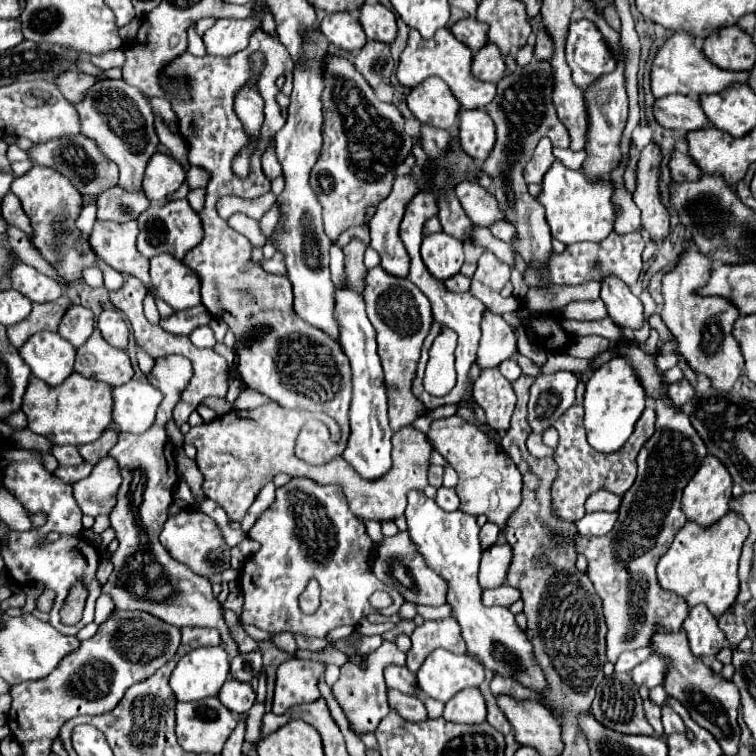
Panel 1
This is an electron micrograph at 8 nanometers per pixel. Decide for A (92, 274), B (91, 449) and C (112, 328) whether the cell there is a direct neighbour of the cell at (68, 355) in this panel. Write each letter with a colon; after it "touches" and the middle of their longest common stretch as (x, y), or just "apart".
A: apart
B: apart
C: apart

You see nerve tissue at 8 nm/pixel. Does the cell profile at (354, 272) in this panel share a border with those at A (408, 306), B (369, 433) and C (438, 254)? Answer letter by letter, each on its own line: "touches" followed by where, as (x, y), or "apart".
A: touches (365, 281)
B: touches (345, 274)
C: apart

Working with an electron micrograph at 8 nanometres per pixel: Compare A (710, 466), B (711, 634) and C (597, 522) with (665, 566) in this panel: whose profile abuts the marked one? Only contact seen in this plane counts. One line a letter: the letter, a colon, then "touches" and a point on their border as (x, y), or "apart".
A: touches (708, 525)
B: touches (706, 608)
C: apart

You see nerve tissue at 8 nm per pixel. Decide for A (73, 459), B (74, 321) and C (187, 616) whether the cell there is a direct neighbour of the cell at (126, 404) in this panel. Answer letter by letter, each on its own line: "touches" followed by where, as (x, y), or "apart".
A: apart
B: apart
C: touches (156, 411)

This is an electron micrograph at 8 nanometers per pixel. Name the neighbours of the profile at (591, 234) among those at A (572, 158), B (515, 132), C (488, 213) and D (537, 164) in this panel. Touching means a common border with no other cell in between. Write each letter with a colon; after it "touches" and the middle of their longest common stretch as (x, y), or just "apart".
A: touches (567, 166)
B: touches (545, 216)
C: apart
D: touches (546, 171)

